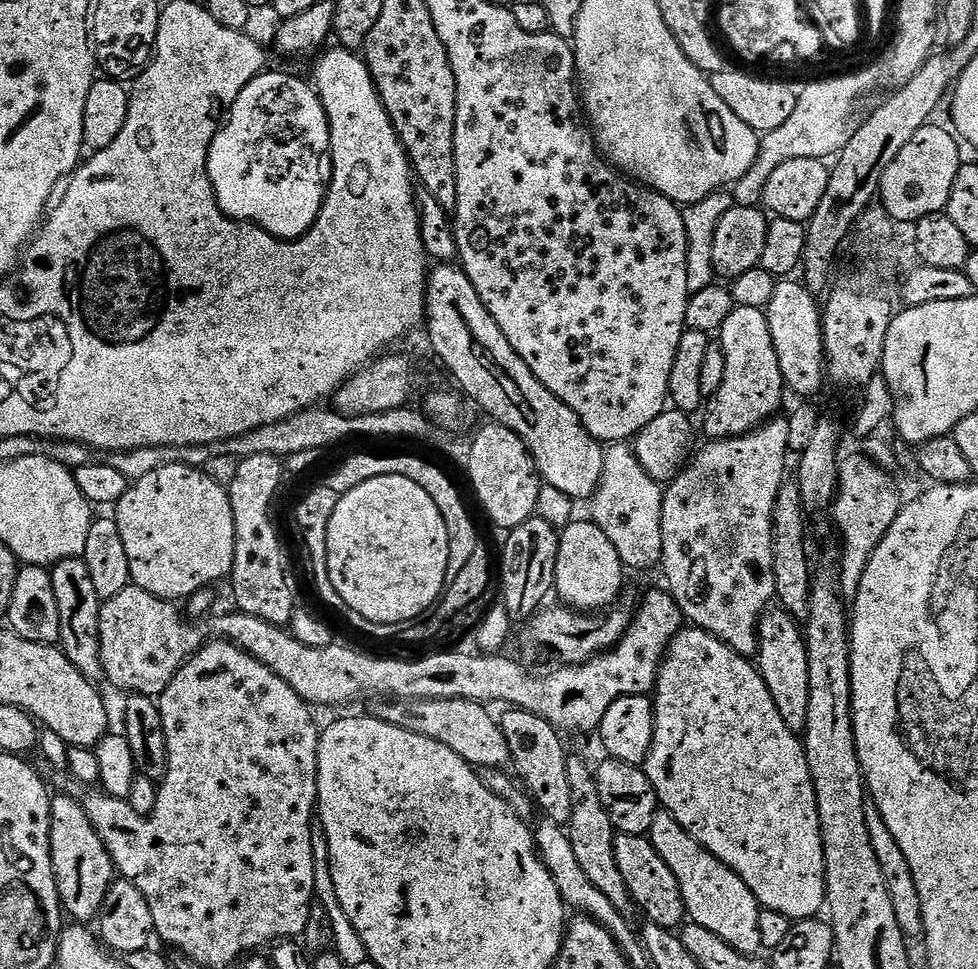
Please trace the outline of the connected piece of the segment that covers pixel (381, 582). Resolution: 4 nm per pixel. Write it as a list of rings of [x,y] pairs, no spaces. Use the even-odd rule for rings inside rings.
[[[386,474],[354,486],[340,497],[334,514],[330,514],[330,530],[326,530],[326,558],[328,577],[338,590],[338,598],[346,602],[349,612],[362,614],[375,624],[407,625],[420,612],[420,607],[431,607],[443,596],[446,583],[446,562],[450,560],[450,536],[442,522],[442,512],[434,506],[434,498],[398,474]]]

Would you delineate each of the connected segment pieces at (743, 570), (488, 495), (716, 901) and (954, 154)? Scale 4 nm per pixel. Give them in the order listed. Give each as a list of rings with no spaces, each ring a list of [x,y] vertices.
[[[773,418],[766,424],[760,425],[745,436],[735,436],[733,440],[714,440],[705,443],[705,448],[693,455],[690,463],[683,472],[672,480],[671,484],[663,489],[661,506],[661,554],[664,576],[668,579],[667,591],[678,602],[680,609],[684,611],[685,621],[689,625],[706,630],[714,638],[726,642],[730,650],[734,650],[742,656],[749,658],[757,655],[757,648],[760,642],[760,617],[769,611],[770,605],[776,600],[776,587],[774,586],[774,574],[772,573],[772,515],[774,514],[774,502],[778,498],[781,488],[786,483],[784,471],[788,468],[788,439],[786,430],[788,421],[784,418]]]
[[[490,422],[477,434],[468,454],[468,476],[491,522],[502,532],[512,531],[537,513],[542,481],[536,463],[524,440],[508,427]]]
[[[657,811],[650,839],[654,850],[662,854],[666,866],[674,870],[674,878],[678,878],[682,890],[685,909],[696,908],[695,919],[698,923],[722,937],[735,952],[759,953],[761,947],[758,918],[762,909],[746,882],[742,882],[738,874],[730,871],[718,858],[714,858],[714,854],[707,852],[694,837],[686,834],[686,830],[678,826],[678,822],[669,812]]]
[[[930,122],[918,130],[918,134],[914,134],[914,138],[910,138],[910,142],[898,150],[898,158],[886,166],[886,174],[882,174],[878,200],[897,225],[912,226],[917,220],[947,209],[950,190],[954,186],[962,157],[957,137],[945,128]]]

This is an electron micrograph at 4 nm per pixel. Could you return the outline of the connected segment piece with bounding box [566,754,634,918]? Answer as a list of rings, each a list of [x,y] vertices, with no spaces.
[[[569,755],[566,766],[566,778],[570,782],[570,818],[566,825],[566,831],[570,838],[570,846],[574,848],[574,858],[578,860],[578,866],[586,874],[586,878],[593,883],[606,896],[610,898],[610,906],[618,910],[625,918],[631,917],[634,912],[632,895],[626,890],[626,881],[622,874],[618,874],[618,862],[614,862],[614,842],[618,835],[610,822],[610,814],[602,806],[602,798],[598,798],[598,786],[596,785],[596,773],[584,762],[580,756]]]

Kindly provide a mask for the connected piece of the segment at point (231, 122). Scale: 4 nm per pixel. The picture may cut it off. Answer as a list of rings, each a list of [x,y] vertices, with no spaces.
[[[266,70],[255,76],[235,99],[225,124],[210,146],[207,172],[214,186],[219,208],[232,220],[256,223],[264,232],[280,240],[297,240],[312,228],[321,206],[326,187],[318,178],[318,169],[325,163],[331,149],[328,115],[315,87],[284,72]]]

